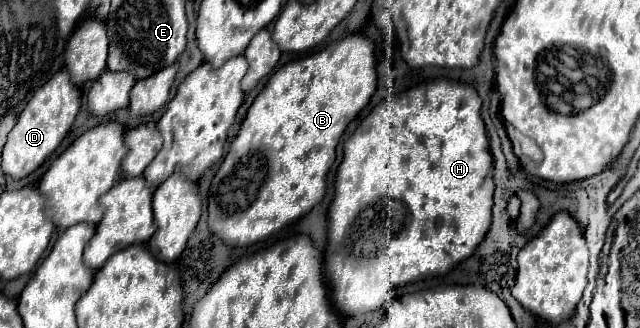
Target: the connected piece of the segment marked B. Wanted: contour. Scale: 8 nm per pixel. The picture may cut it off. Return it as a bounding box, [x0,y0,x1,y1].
[208,34,374,246]

